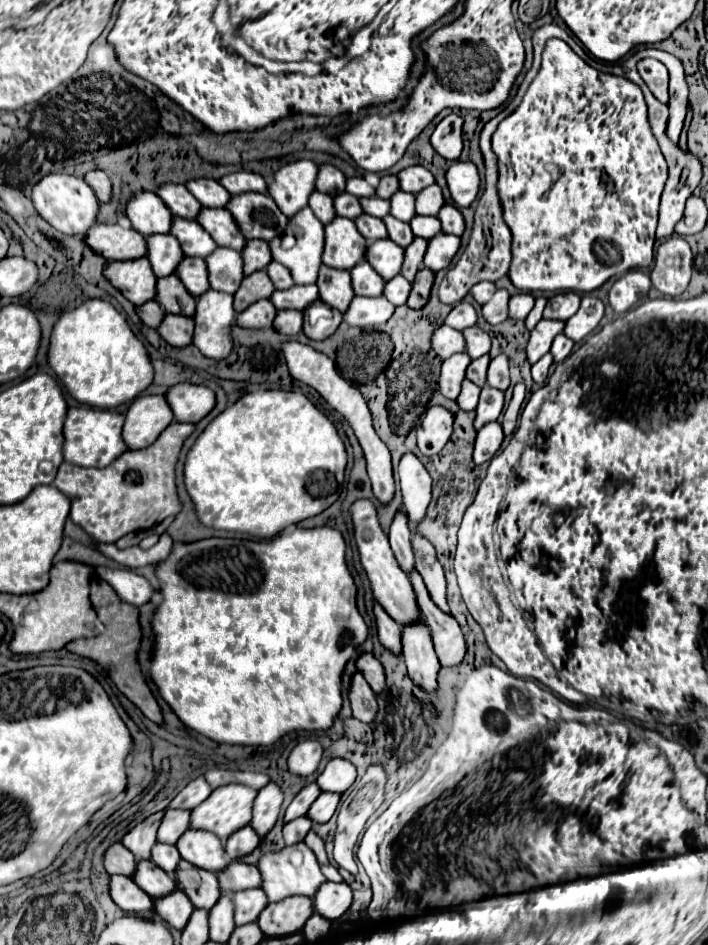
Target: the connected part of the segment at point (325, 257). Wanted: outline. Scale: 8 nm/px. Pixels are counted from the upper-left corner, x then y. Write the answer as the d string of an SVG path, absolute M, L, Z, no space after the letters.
M334 217L324 225L322 263L336 269L352 269L364 259L366 239L352 225L352 219Z

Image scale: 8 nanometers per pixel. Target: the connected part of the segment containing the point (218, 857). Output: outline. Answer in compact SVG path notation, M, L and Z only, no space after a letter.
M188 829L184 833L184 837L178 839L176 847L180 851L180 857L184 861L192 863L194 867L214 873L228 865L224 859L224 847L222 847L220 839L210 831Z

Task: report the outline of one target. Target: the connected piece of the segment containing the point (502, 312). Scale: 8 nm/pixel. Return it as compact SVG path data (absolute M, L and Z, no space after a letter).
M498 289L492 295L492 299L486 305L482 305L482 315L490 325L498 325L508 317L508 299L510 299L508 291Z

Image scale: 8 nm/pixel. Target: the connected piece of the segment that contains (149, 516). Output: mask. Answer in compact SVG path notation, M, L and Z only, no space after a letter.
M172 421L158 439L146 449L124 451L104 469L86 469L62 463L54 487L71 501L70 518L82 527L94 541L116 543L126 533L136 533L154 527L156 523L180 511L180 501L174 483L174 463L184 439L194 431L194 425Z

